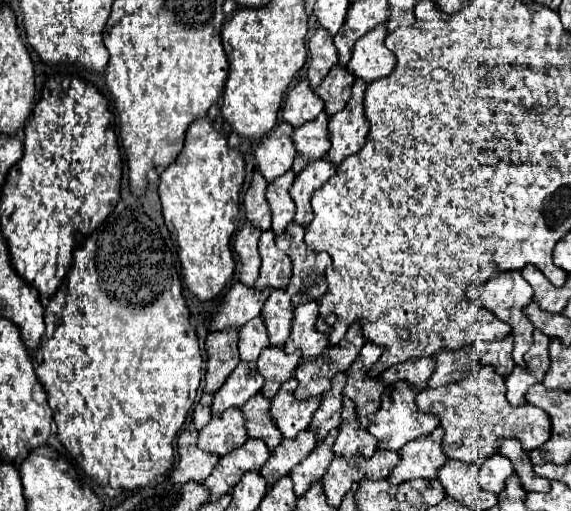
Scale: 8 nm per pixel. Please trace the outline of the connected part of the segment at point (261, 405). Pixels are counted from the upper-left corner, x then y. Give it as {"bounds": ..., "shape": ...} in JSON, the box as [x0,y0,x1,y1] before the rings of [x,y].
{"bounds":[241,391,283,449],"shape":[[[259,391],[241,409],[247,419],[249,437],[261,437],[269,449],[275,449],[283,437],[275,425],[275,419],[271,417],[271,401]]]}

